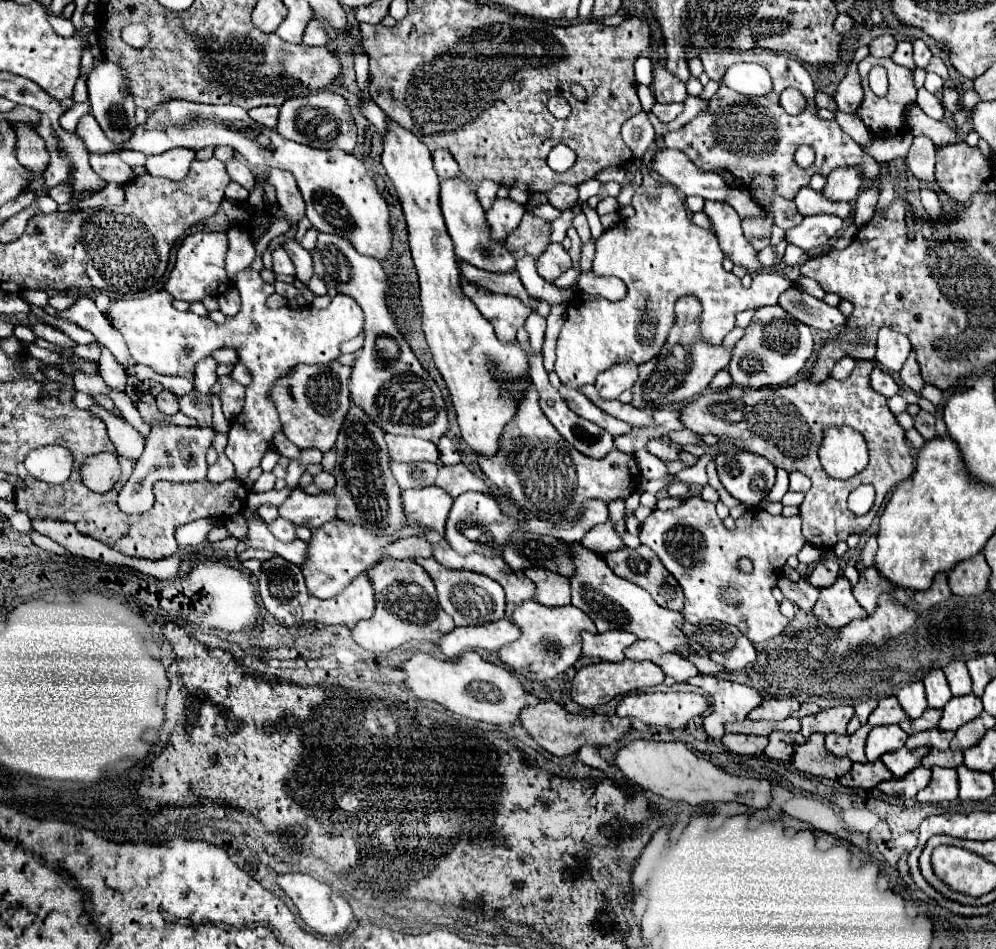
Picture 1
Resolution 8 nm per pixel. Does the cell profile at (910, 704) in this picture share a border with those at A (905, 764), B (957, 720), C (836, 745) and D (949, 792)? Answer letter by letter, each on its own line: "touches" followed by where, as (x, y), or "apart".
A: apart
B: apart
C: apart
D: apart

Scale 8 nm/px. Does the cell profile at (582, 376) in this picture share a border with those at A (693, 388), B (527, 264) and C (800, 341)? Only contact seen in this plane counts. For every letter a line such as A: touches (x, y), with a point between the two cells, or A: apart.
A: touches (673, 322)
B: touches (571, 300)
C: touches (766, 305)

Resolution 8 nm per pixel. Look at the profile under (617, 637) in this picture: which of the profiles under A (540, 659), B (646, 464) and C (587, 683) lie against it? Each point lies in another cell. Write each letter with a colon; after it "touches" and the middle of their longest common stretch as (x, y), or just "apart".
A: touches (581, 638)
B: apart
C: touches (613, 661)

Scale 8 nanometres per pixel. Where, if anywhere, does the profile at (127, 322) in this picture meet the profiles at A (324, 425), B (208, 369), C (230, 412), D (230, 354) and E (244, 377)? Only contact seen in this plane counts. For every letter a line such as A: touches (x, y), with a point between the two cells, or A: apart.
A: touches (307, 363)
B: touches (197, 362)
C: touches (243, 405)
D: touches (227, 346)
E: touches (248, 370)

